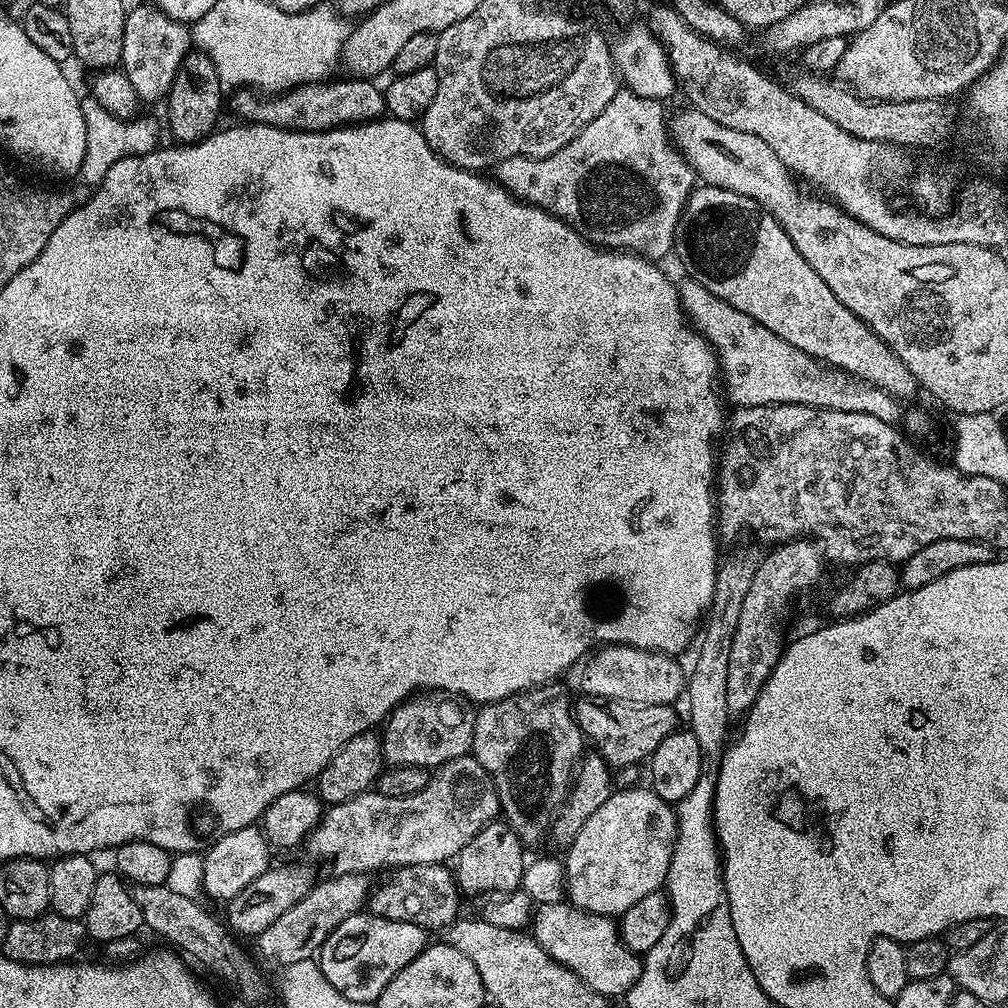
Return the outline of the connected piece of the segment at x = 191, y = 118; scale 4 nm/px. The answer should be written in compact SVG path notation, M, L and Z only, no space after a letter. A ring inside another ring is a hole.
M189 51L182 66L178 66L178 74L174 74L174 82L166 97L168 128L172 131L173 141L196 144L217 131L216 119L220 116L220 108L222 112L225 100L226 89L218 78L218 70L214 70L214 62L210 62L210 58L202 51Z

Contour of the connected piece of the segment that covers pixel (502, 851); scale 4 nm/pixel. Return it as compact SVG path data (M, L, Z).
M497 818L487 824L454 858L454 875L461 893L487 897L489 894L507 894L520 888L520 879L526 863L525 845L521 844L518 834L503 819Z

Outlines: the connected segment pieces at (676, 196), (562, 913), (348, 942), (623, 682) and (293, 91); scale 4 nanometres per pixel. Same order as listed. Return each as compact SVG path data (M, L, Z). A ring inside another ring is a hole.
M618 90L614 94L614 98L610 98L610 102L606 102L606 110L602 110L602 114L598 114L576 137L570 142L566 142L566 146L562 146L562 150L554 150L554 154L549 156L515 156L495 164L495 183L500 184L517 200L522 200L525 204L538 206L552 216L557 216L559 220L565 220L575 232L585 236L594 245L613 250L634 252L637 256L642 256L645 260L653 262L663 261L663 256L667 252L671 253L673 251L676 242L676 227L680 221L684 204L688 200L688 195L691 194L692 189L697 187L698 184L696 173L693 172L690 165L684 160L684 155L677 150L676 145L672 142L670 124L666 116L664 120L664 107L665 105L659 100L644 98L627 90Z
M567 902L541 904L535 909L530 921L530 935L550 958L554 958L554 962L578 974L578 978L582 978L582 982L586 982L586 986L598 994L624 998L630 986L638 982L641 957L620 941L617 921L611 916L583 912L581 908L573 908Z
M357 914L346 918L342 926L326 938L318 953L318 963L326 982L346 994L354 1002L366 1002L371 1005L386 990L390 978L398 974L405 966L410 966L418 954L428 947L429 933L414 922L394 922L390 918L378 918L371 914Z
M610 644L593 651L587 657L583 665L584 673L580 676L580 684L583 691L589 696L597 696L603 700L613 700L623 704L633 704L634 706L662 706L663 704L675 705L676 699L681 699L686 688L686 672L680 669L679 659L671 656L664 656L660 652L647 652L638 650L634 646L625 644Z
M368 78L336 79L316 80L312 84L303 84L275 94L261 94L255 88L241 88L227 97L226 108L237 116L235 118L237 121L245 124L265 124L291 132L329 132L331 128L347 128L349 124L365 124L371 120L381 119L385 115L384 93L381 85L376 85L376 82Z

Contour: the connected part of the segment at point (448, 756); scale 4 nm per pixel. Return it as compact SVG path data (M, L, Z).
M425 690L399 704L382 728L380 745L385 765L393 768L427 768L435 770L454 758L472 751L476 712L471 703L447 692Z

